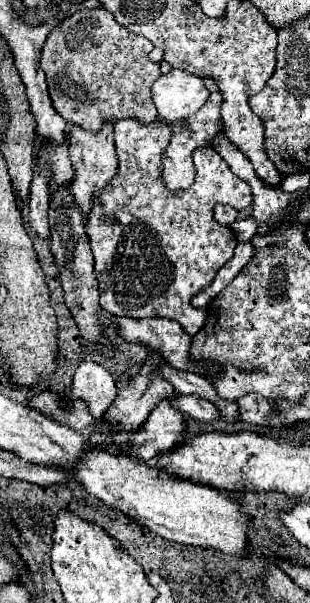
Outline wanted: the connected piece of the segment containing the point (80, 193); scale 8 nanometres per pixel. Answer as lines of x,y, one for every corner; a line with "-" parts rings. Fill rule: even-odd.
73,124
71,126
69,152
71,152
71,162
73,162
73,168
75,168
75,180
71,184
71,194
75,198
75,206
79,206
83,218
87,220
97,192
101,192
111,182
111,178
115,176
117,166
119,166
115,146
113,146
113,126
107,124
107,126
101,128
101,132
91,134
91,132
85,132
83,128

